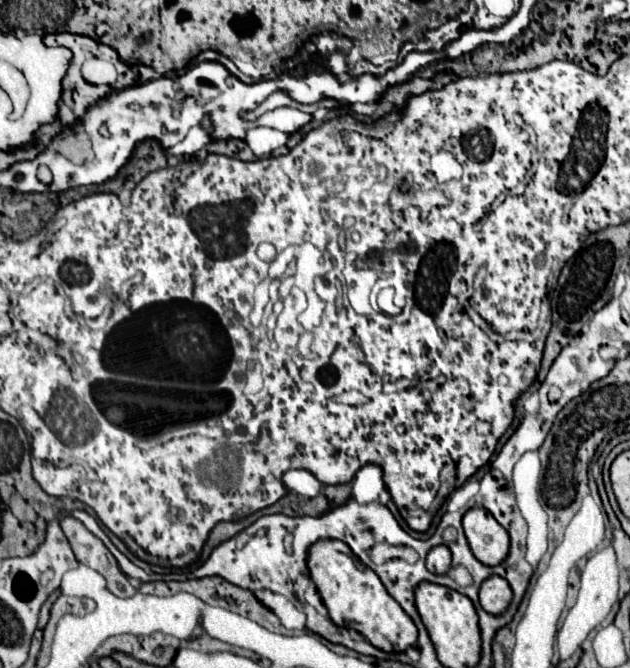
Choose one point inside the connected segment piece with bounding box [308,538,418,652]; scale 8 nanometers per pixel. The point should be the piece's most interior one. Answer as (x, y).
(349, 589)

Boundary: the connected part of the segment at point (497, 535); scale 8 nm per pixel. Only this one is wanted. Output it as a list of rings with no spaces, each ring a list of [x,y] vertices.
[[[480,506],[470,508],[464,514],[462,526],[472,548],[472,554],[482,564],[496,566],[506,558],[510,546],[508,532],[496,522],[496,518],[488,510]]]

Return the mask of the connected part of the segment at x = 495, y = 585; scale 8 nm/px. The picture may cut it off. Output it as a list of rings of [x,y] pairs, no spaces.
[[[490,576],[480,586],[480,606],[490,614],[502,614],[512,600],[512,588],[502,576]]]

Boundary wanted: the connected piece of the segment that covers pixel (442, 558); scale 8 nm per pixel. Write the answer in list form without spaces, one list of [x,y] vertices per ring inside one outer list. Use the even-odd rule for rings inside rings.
[[[440,544],[440,546],[434,546],[430,548],[428,552],[428,558],[426,558],[426,568],[434,574],[446,574],[448,568],[452,564],[452,554],[448,550],[448,546]]]

